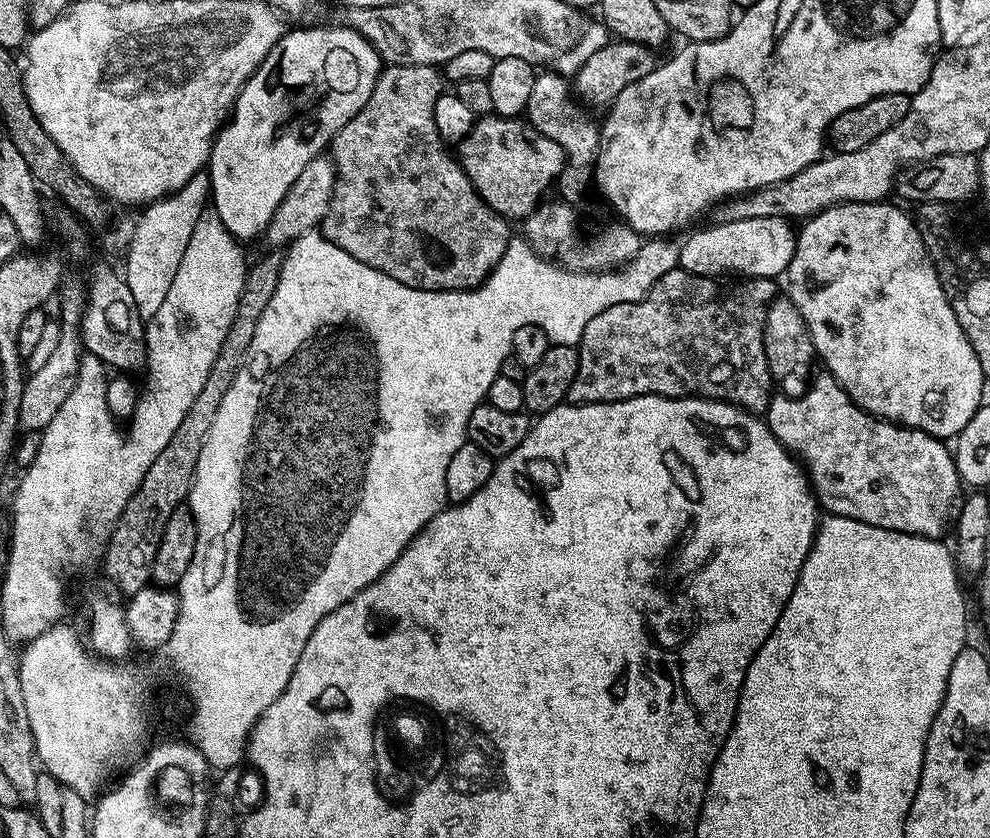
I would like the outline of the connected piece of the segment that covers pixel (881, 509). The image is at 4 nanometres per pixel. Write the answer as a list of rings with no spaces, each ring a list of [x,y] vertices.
[[[824,370],[821,373],[821,376],[820,373],[813,375],[808,389],[801,396],[773,395],[766,409],[768,429],[802,465],[817,505],[825,513],[854,518],[870,526],[911,536],[943,537],[947,528],[949,531],[962,500],[962,481],[949,445],[947,448],[943,439],[919,432],[917,428],[905,428],[891,420],[869,416],[853,404],[831,372]]]

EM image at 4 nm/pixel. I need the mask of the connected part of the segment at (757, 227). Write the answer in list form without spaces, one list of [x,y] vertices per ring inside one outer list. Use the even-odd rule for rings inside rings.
[[[771,216],[770,218],[754,218],[753,220],[735,220],[729,224],[713,223],[712,228],[705,232],[696,232],[688,241],[683,241],[680,250],[679,267],[696,276],[719,277],[720,272],[737,272],[740,278],[780,278],[787,273],[790,262],[796,253],[797,233],[787,219],[783,216]]]

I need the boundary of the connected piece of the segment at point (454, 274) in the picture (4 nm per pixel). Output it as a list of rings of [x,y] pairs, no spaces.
[[[402,64],[399,66],[388,66],[381,71],[380,76],[376,79],[376,88],[370,94],[366,106],[332,140],[330,145],[330,159],[332,167],[336,174],[336,181],[330,198],[330,206],[326,210],[324,219],[320,221],[318,228],[324,237],[334,246],[346,250],[358,262],[366,262],[374,270],[382,270],[382,274],[390,274],[398,282],[402,282],[411,288],[421,288],[427,292],[463,292],[479,288],[484,279],[489,276],[492,269],[495,268],[499,260],[504,259],[504,251],[510,243],[508,236],[509,221],[496,212],[491,206],[476,193],[476,187],[470,182],[470,178],[464,173],[464,167],[455,155],[450,153],[449,145],[438,134],[438,126],[434,126],[434,102],[442,95],[441,77],[437,69],[430,64]]]

